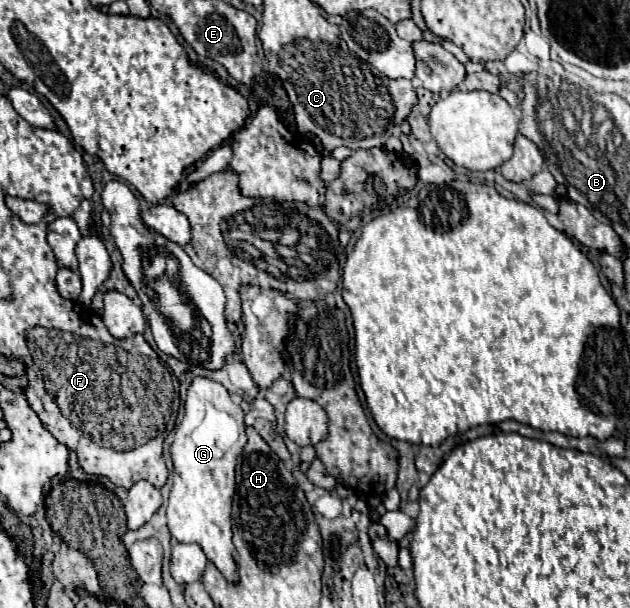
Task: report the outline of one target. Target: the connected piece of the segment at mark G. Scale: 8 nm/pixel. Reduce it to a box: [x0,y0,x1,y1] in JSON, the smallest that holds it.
[167,378,247,584]

